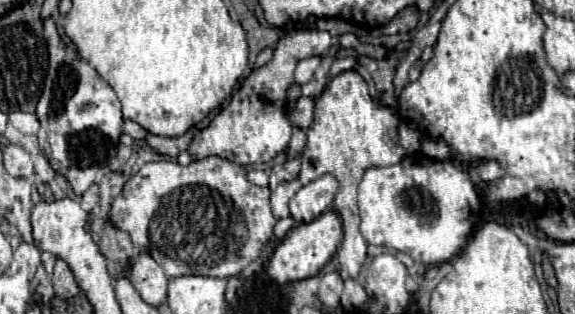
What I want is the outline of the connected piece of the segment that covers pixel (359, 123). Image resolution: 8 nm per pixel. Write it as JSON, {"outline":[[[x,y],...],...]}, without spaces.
{"outline":[[[354,70],[332,78],[322,96],[316,100],[314,124],[308,128],[308,142],[306,150],[302,152],[302,170],[298,178],[304,184],[320,178],[322,174],[334,174],[340,182],[340,192],[336,196],[334,208],[338,210],[344,224],[344,240],[338,250],[340,274],[344,274],[344,280],[356,278],[368,260],[366,240],[360,234],[360,214],[356,202],[360,178],[364,176],[364,170],[372,166],[390,166],[406,156],[406,150],[398,142],[398,124],[400,120],[396,110],[372,100],[368,84]]]}

